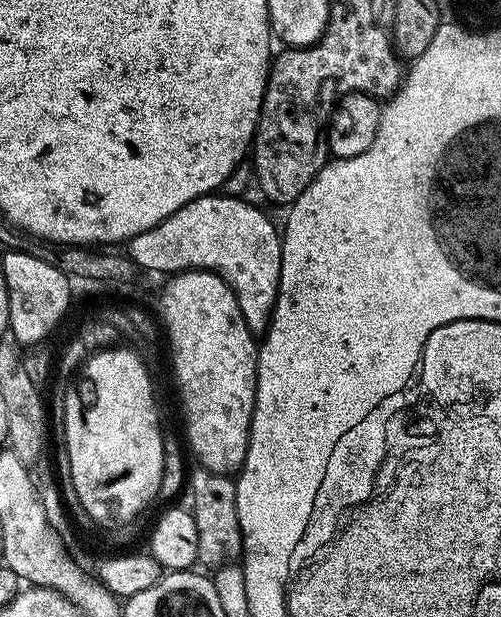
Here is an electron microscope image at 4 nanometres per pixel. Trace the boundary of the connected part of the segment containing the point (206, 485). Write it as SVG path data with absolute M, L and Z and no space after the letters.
M195 466L189 472L189 488L190 484L193 502L191 513L199 535L198 561L215 568L224 562L238 559L242 555L242 534L235 504L236 483L228 475L212 473L205 467Z

